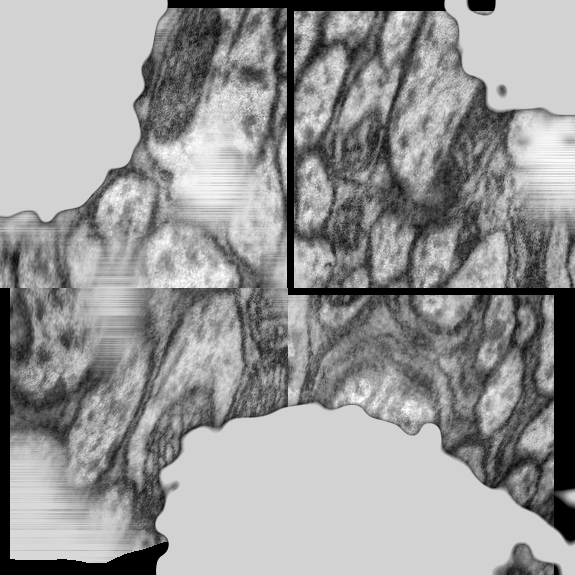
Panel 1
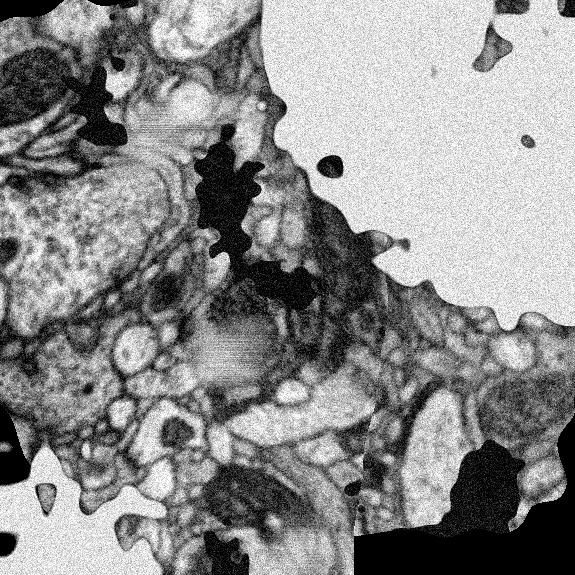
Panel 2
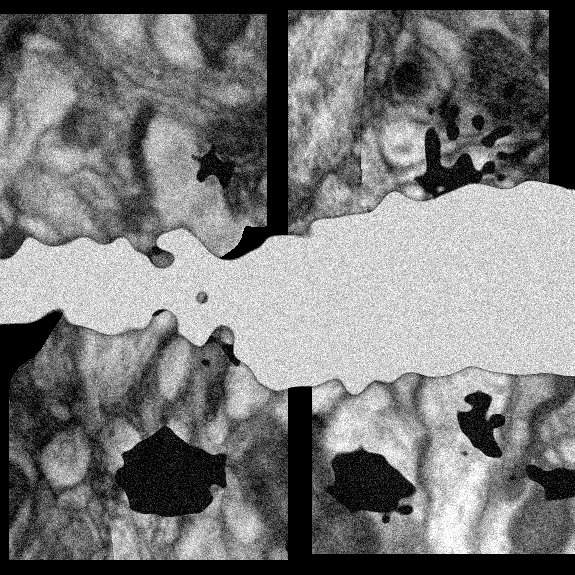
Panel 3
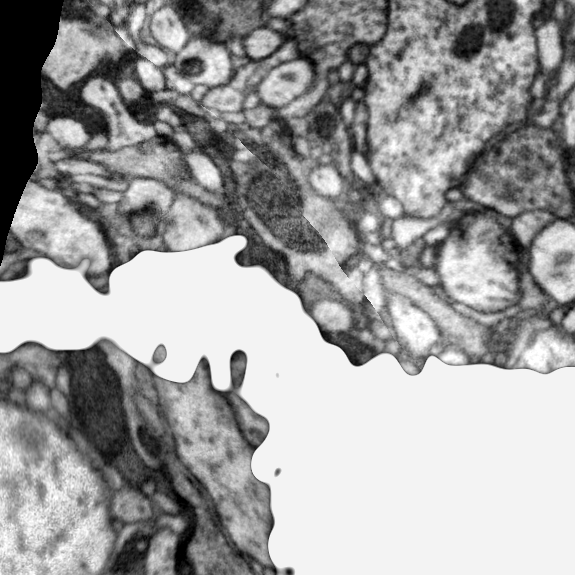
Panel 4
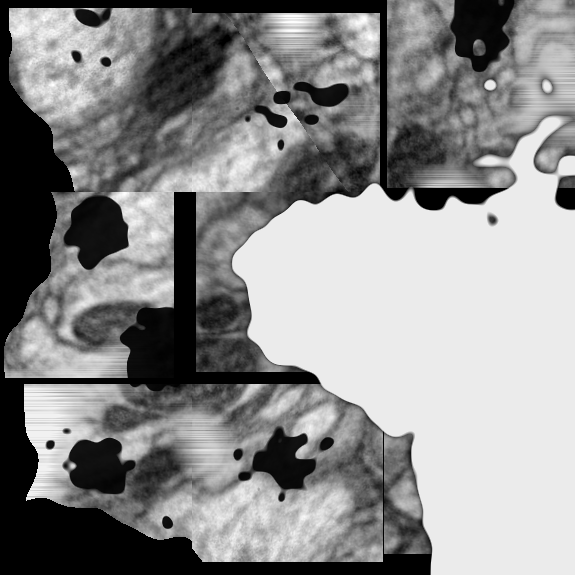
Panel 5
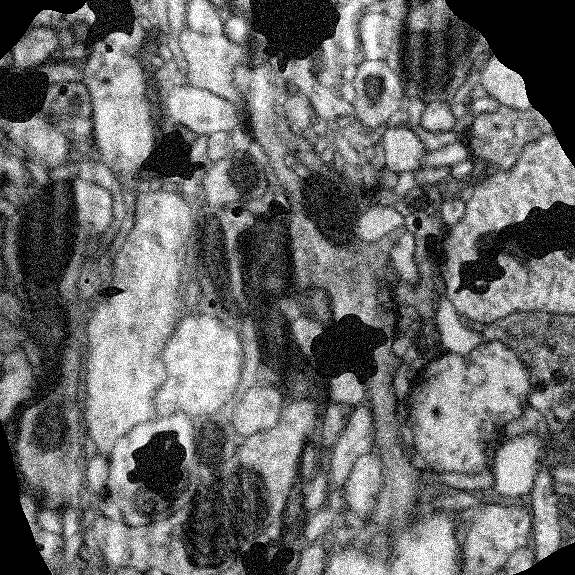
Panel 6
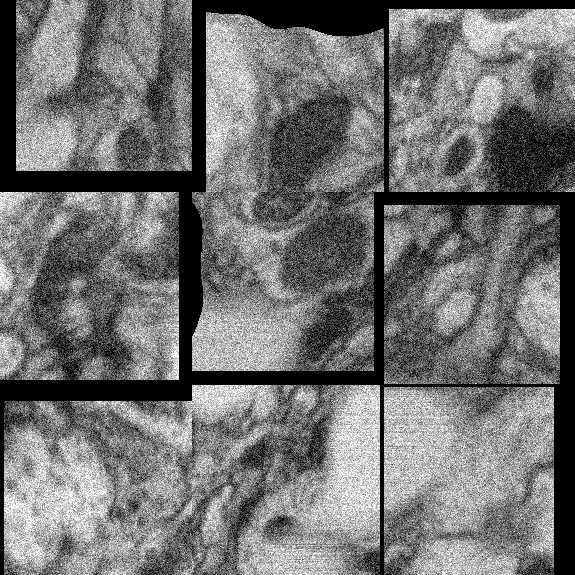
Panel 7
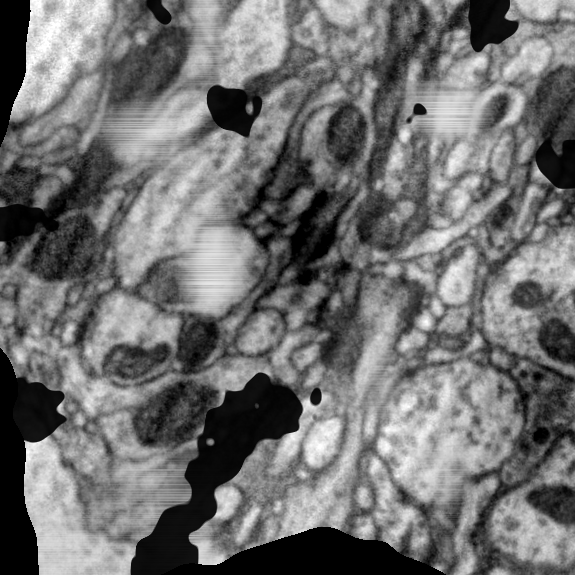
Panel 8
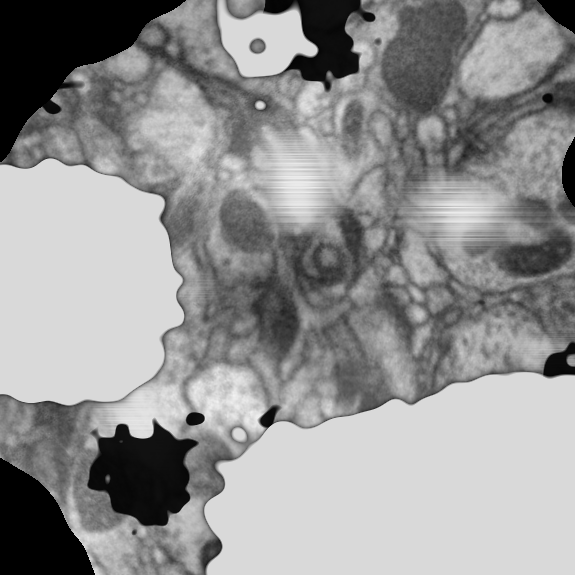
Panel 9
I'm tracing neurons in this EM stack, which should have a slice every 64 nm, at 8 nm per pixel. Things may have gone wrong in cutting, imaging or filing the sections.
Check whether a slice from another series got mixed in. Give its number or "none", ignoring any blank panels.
1

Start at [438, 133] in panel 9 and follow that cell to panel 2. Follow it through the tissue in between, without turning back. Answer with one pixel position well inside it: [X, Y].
[120, 412]

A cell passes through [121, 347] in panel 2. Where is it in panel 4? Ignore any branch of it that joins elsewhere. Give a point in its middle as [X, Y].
[285, 82]

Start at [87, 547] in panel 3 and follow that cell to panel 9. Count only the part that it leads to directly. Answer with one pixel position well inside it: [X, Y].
[561, 306]

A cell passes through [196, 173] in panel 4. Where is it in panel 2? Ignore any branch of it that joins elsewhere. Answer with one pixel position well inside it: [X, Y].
[294, 389]

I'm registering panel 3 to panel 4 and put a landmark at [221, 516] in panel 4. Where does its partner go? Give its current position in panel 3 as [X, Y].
[505, 398]

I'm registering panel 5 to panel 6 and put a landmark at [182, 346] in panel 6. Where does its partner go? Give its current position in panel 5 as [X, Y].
[230, 226]

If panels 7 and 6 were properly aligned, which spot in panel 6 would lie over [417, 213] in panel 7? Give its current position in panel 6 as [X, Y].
[288, 411]

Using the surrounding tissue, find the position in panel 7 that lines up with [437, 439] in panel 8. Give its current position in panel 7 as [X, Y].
[42, 513]

